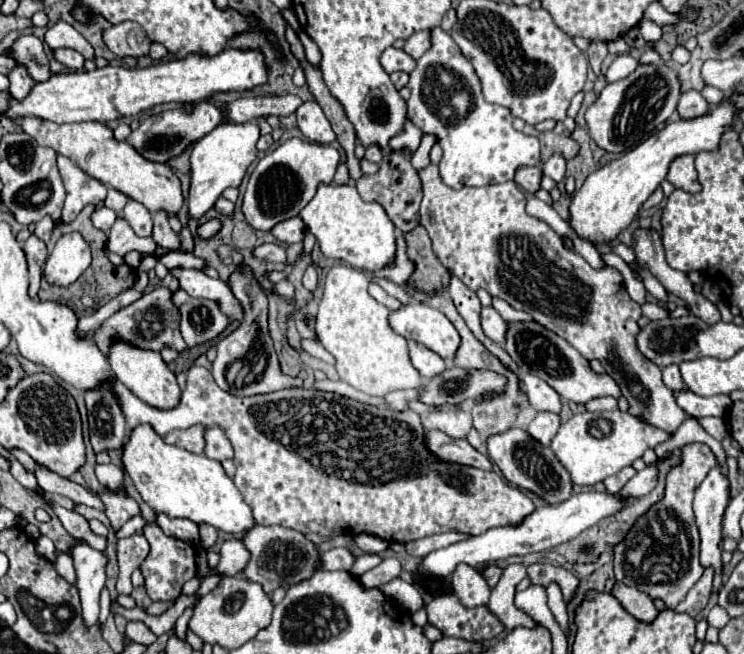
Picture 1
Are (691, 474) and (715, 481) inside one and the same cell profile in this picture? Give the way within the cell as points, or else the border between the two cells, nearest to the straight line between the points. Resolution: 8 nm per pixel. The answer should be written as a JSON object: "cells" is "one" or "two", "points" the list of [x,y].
{"cells":"two","points":[[699,559],[701,539],[698,526],[696,525],[693,500],[698,485],[704,481],[711,468],[717,466]]}

